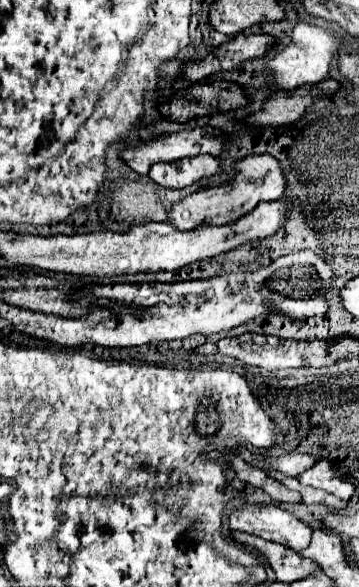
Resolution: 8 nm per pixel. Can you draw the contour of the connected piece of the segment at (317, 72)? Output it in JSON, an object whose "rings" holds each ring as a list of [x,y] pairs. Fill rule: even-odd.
{"rings":[[[299,23],[293,27],[293,41],[291,45],[281,51],[273,61],[267,63],[269,69],[273,69],[275,77],[277,77],[277,85],[281,89],[297,89],[297,87],[305,87],[305,85],[315,85],[321,83],[323,79],[329,77],[331,71],[331,59],[335,57],[337,49],[341,45],[341,39],[337,35],[333,35],[327,29],[315,27],[315,25],[307,25],[307,23]]]}

